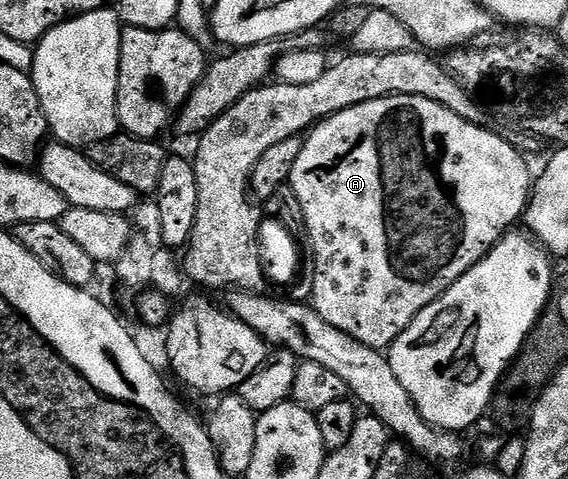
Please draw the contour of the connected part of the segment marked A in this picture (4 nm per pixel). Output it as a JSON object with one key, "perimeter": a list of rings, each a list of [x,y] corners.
{"perimeter":[[[419,96],[376,98],[372,102],[340,110],[340,114],[325,117],[309,129],[302,141],[300,158],[296,158],[296,166],[292,166],[288,186],[296,198],[300,198],[300,210],[304,210],[304,232],[310,235],[309,251],[314,258],[312,306],[320,318],[336,326],[336,330],[352,334],[352,338],[356,338],[356,342],[364,342],[364,346],[389,349],[395,338],[404,334],[404,330],[412,326],[412,322],[429,304],[440,299],[467,270],[476,266],[502,241],[502,237],[517,225],[514,224],[517,220],[519,223],[523,219],[526,206],[530,203],[532,172],[530,176],[527,157],[511,141],[510,144],[504,137],[489,132],[486,126],[473,124],[470,120],[460,118],[460,114],[452,114],[452,110],[440,106],[440,102]]]}

